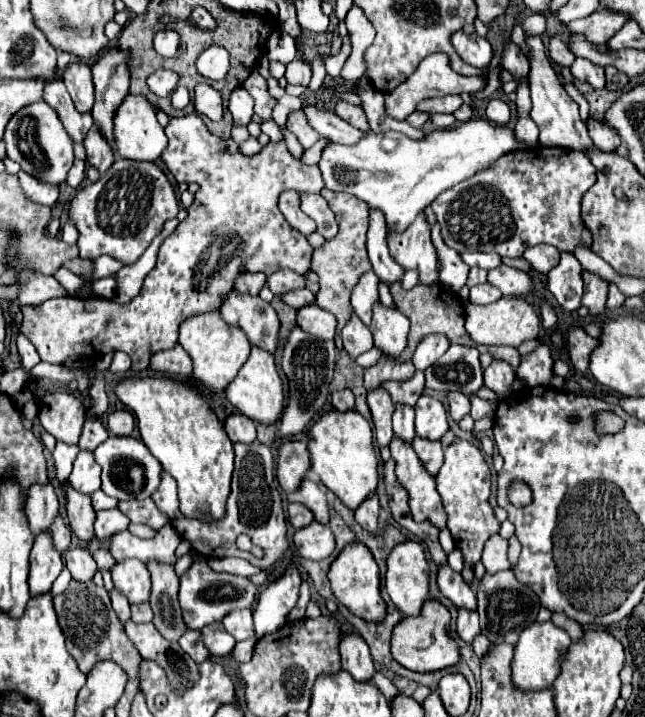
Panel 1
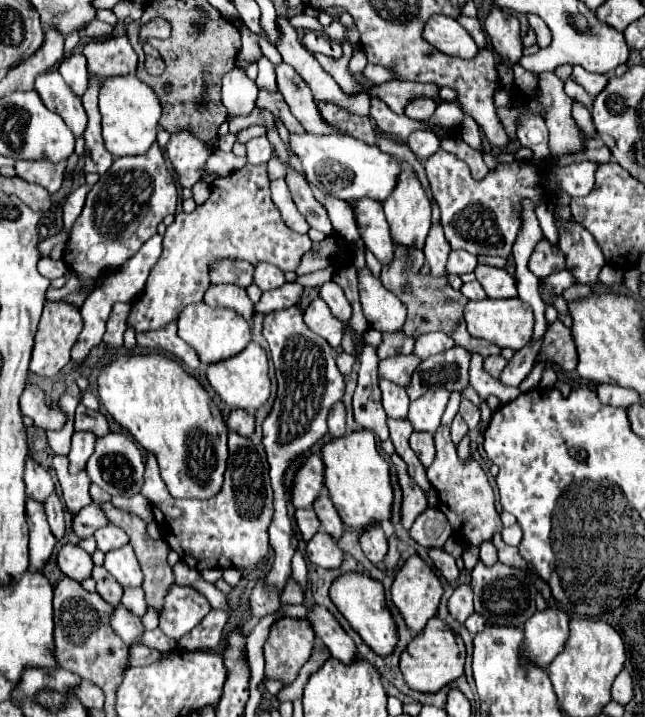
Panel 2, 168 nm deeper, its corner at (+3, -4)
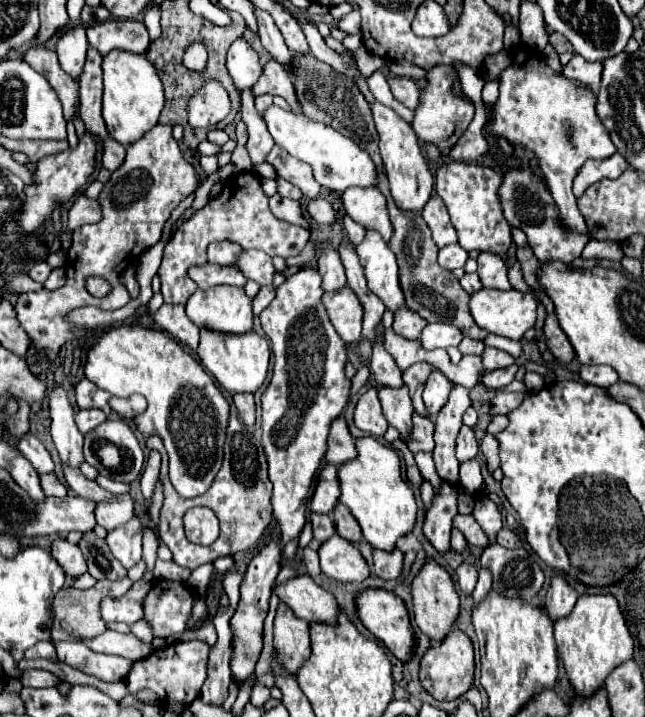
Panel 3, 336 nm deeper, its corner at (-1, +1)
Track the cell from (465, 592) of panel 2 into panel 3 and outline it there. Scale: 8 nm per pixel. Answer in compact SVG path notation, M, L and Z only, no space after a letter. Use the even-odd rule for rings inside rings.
M464 561L458 569L456 569L456 575L458 575L458 585L460 589L470 595L474 591L474 585L476 585L476 579L478 579L478 567Z

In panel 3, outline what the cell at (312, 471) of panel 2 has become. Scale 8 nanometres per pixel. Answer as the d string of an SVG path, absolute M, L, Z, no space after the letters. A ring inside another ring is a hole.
M326 465L320 471L314 497L310 503L310 509L314 513L330 515L334 511L334 505L338 505L340 499L340 483L338 483L338 469L334 465Z

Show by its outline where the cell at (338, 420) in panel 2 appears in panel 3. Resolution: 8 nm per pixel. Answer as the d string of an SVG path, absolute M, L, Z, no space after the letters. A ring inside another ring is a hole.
M344 417L332 421L330 435L328 435L328 451L326 451L326 463L340 467L344 461L352 461L356 455L354 437L350 435Z

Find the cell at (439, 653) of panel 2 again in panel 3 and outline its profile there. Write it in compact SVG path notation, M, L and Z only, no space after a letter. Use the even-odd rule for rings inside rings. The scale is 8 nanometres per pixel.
M452 629L450 637L446 637L440 645L430 647L426 651L426 655L422 657L420 683L434 699L438 699L438 701L454 701L454 699L462 697L472 687L474 669L476 669L476 661L474 661L472 641L468 639L468 635L464 631Z

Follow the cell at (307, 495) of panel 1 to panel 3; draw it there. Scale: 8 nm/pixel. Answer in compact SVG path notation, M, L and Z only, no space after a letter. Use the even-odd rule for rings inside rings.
M336 505L334 513L332 513L336 531L340 537L344 537L350 543L358 543L362 541L362 531L358 529L358 521L354 521L354 515L350 513L350 509L346 509L346 505Z

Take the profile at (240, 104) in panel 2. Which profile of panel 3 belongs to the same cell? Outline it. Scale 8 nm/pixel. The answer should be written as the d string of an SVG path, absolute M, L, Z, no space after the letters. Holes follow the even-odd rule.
M244 37L234 41L228 49L228 71L234 77L236 89L240 91L252 87L262 75L262 65L258 63L258 55Z

